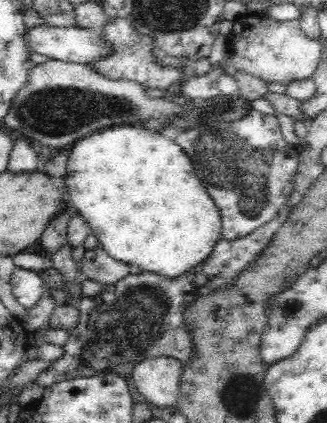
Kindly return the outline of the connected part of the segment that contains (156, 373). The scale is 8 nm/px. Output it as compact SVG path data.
M144 358L130 374L138 393L156 407L177 405L182 363L176 358Z

